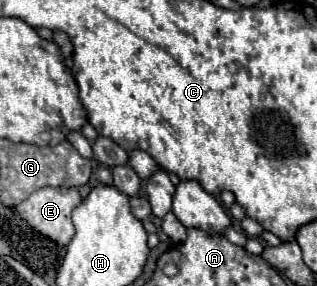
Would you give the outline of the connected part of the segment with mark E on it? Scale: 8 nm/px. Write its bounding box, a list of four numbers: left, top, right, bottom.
[17,187,83,245]

